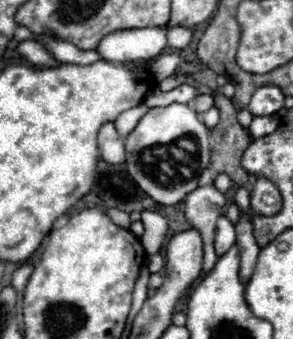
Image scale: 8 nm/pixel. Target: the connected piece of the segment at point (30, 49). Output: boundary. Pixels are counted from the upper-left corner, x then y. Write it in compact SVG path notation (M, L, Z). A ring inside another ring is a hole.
M28 39L28 41L22 41L18 45L18 53L28 59L34 67L58 67L60 63L46 51L46 47L34 39Z

